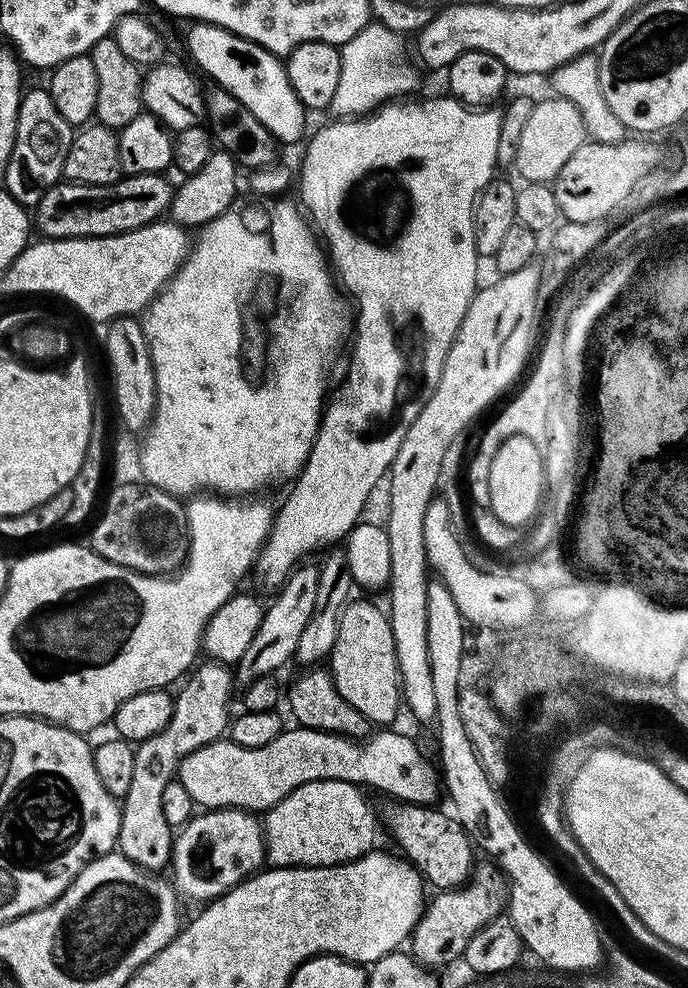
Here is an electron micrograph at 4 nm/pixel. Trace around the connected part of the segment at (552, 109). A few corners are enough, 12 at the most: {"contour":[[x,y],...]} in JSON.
{"contour":[[559,98],[535,105],[515,171],[556,179],[586,142],[584,119]]}

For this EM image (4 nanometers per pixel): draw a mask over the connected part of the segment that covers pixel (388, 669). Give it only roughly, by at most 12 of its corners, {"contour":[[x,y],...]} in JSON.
{"contour":[[353,599],[330,671],[373,725],[402,708],[392,621]]}

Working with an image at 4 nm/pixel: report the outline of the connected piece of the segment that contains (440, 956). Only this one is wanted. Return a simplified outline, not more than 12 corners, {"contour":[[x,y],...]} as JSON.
{"contour":[[491,861],[425,905],[410,953],[436,970],[507,907]]}

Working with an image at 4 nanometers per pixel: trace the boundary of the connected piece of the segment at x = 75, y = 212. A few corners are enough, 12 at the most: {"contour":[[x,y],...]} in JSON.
{"contour":[[167,175],[61,182],[34,208],[45,237],[117,236],[172,207]]}

